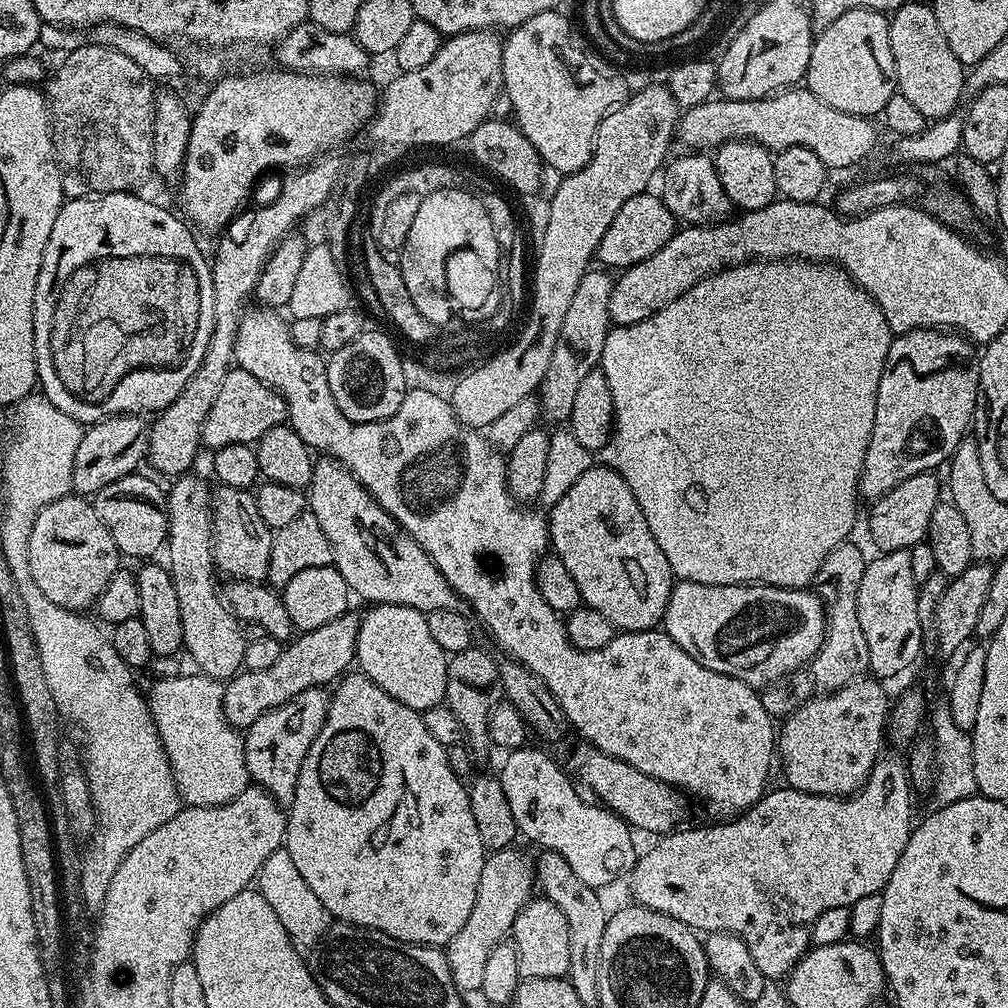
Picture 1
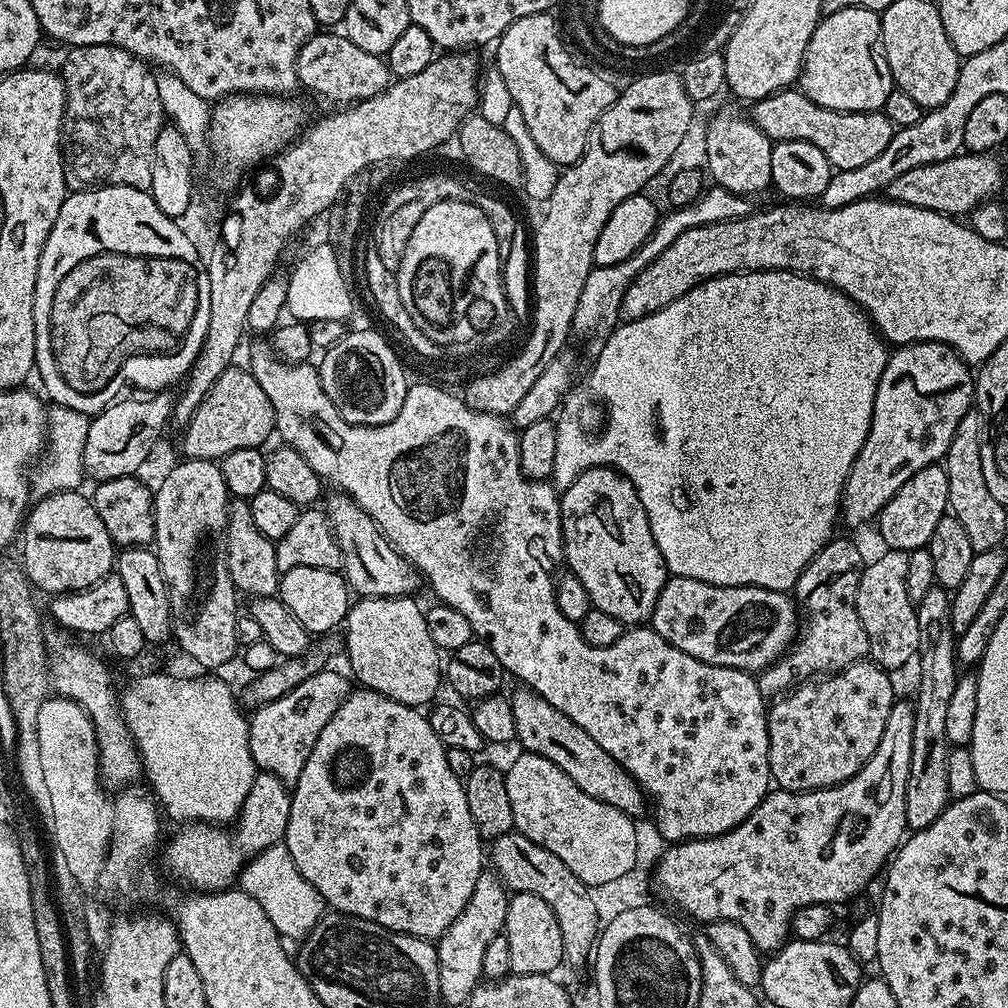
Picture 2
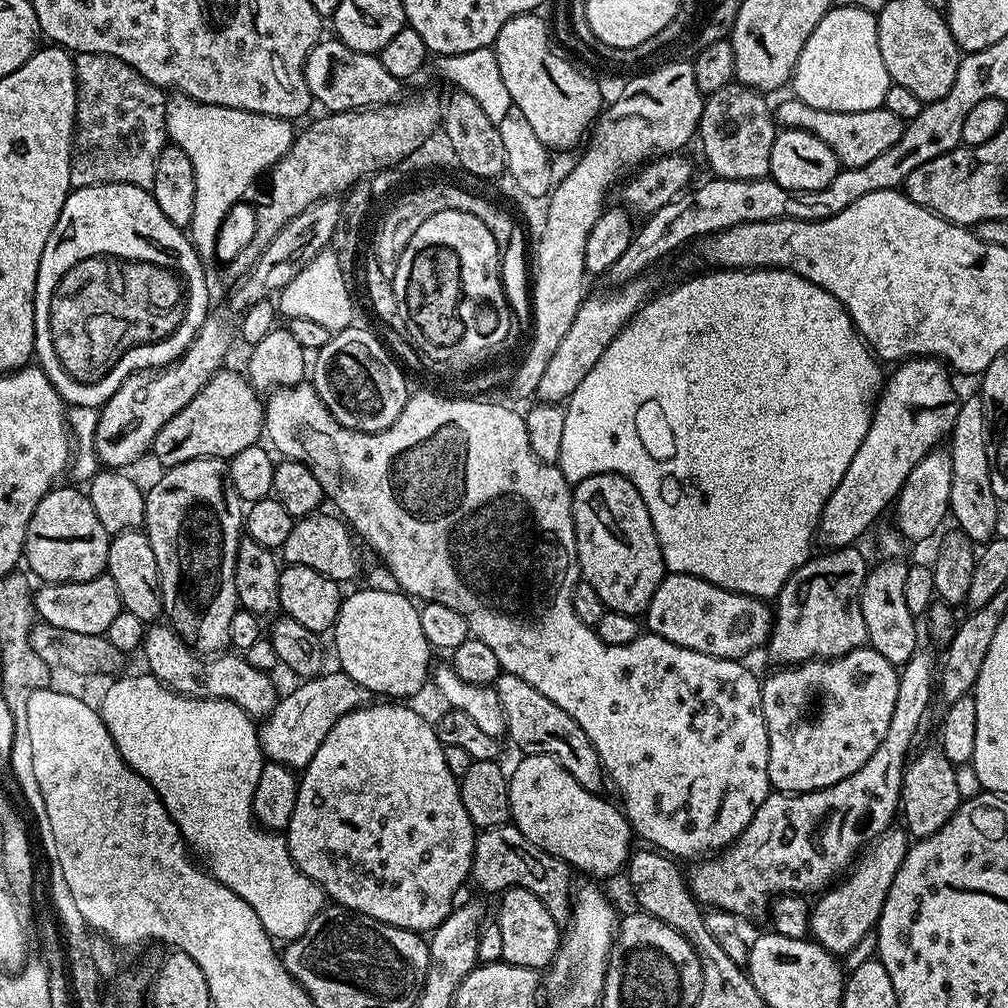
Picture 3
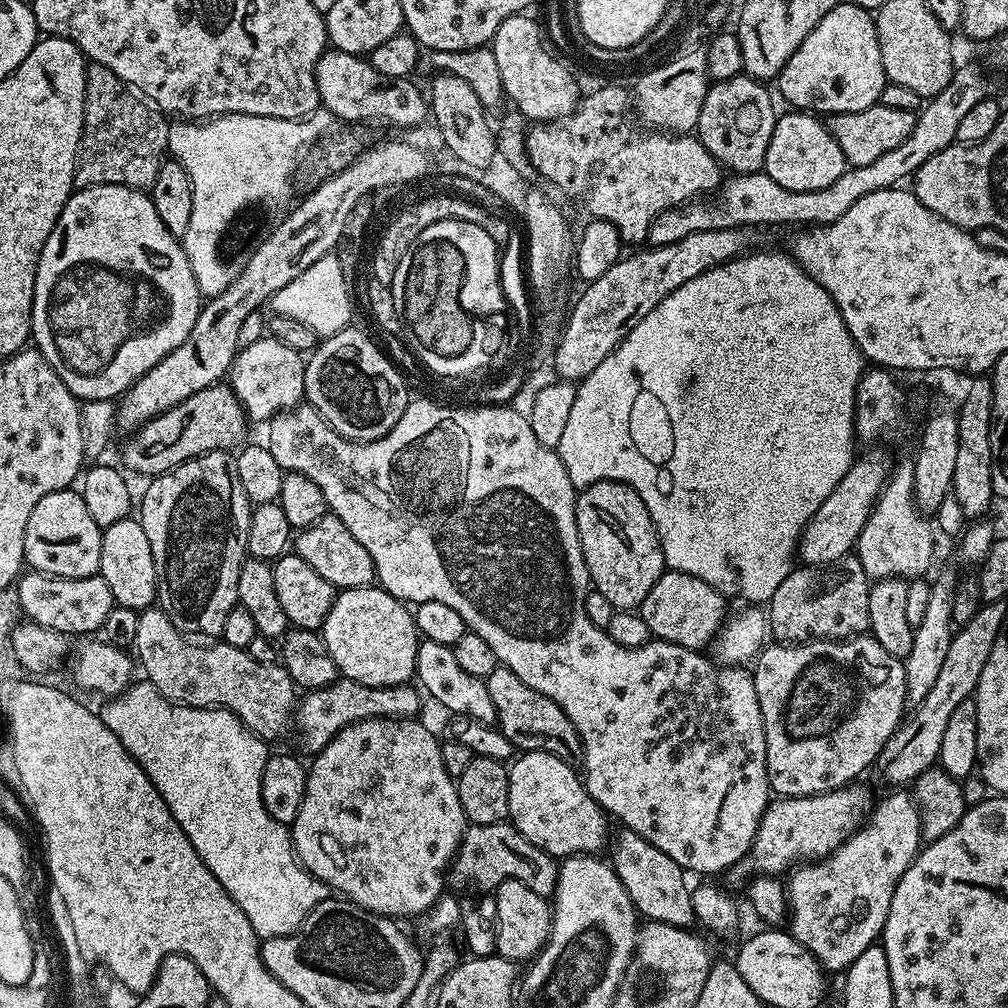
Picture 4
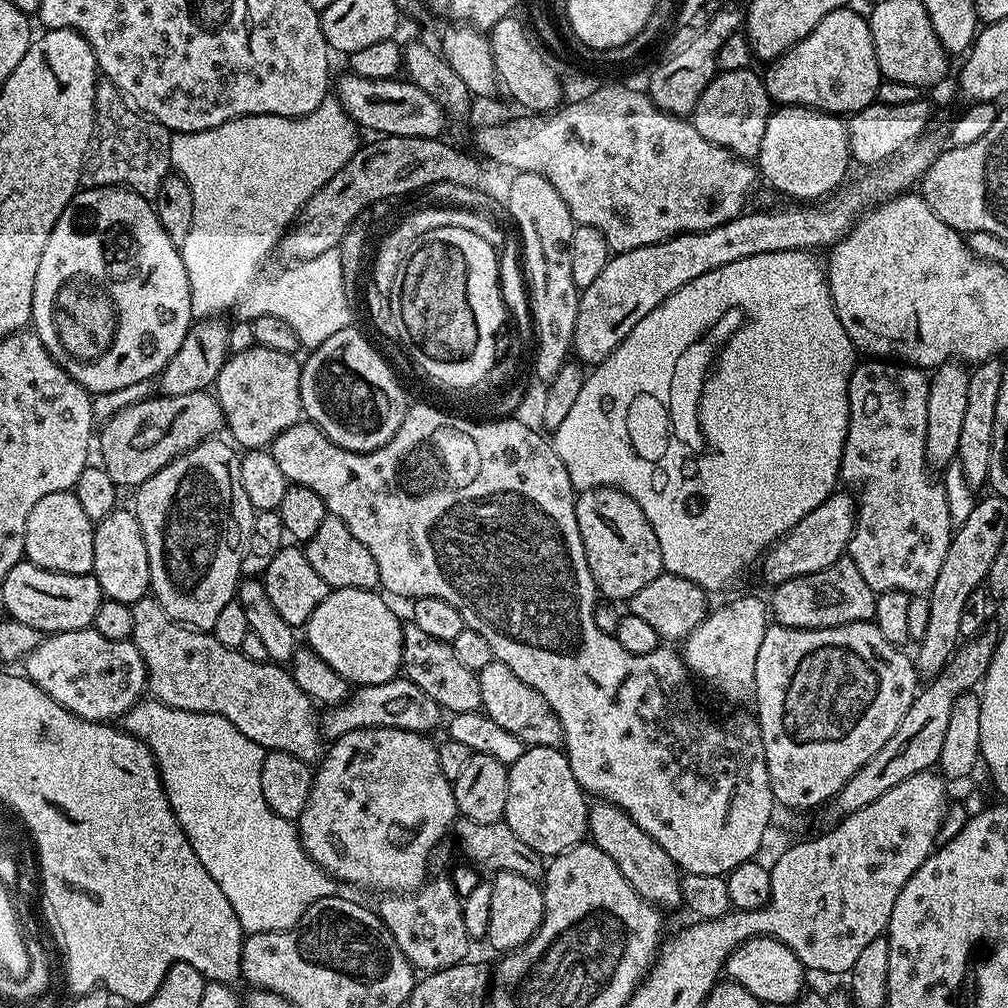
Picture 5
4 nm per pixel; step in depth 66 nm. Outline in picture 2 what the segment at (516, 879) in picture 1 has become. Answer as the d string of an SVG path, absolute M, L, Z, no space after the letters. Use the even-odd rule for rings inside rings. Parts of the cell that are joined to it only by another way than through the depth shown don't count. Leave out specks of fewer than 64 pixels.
M482 874L478 878L474 894L470 894L470 902L466 902L462 914L458 914L455 922L438 937L436 957L440 963L440 998L445 1005L463 1005L467 1001L484 976L482 957L486 955L486 946L504 931L509 893L495 875L488 875Z

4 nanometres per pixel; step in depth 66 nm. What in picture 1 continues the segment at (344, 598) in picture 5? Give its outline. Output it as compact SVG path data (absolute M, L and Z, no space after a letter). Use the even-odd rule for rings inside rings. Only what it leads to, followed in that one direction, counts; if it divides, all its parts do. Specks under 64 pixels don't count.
M377 604L360 616L355 663L359 671L390 698L424 713L439 705L446 694L449 657L430 635L428 617L410 606Z

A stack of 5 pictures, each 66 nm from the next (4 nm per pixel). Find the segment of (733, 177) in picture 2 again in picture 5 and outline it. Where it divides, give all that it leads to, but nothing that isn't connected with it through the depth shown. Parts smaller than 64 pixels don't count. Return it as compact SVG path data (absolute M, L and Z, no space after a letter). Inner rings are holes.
M751 67L729 72L717 71L706 90L702 90L690 117L698 134L702 134L706 142L714 142L749 162L760 155L766 122L774 111L774 102L768 97L761 73L752 71Z

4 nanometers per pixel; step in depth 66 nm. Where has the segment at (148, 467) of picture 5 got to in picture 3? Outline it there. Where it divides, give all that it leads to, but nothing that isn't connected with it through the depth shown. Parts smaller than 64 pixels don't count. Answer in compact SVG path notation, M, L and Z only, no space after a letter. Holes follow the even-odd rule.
M225 366L212 375L210 382L206 382L206 386L202 386L202 390L198 390L198 394L194 394L178 414L174 414L162 430L158 430L150 449L151 455L156 455L157 462L164 464L165 469L202 456L227 462L234 454L246 450L246 446L254 446L265 435L264 405L261 393L253 388L247 375Z

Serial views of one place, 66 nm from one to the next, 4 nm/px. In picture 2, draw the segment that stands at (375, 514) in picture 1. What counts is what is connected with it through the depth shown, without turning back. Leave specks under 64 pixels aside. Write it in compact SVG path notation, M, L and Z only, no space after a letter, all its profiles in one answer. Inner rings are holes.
M332 494L326 507L328 525L332 527L338 542L340 563L349 589L357 597L369 596L412 596L415 588L422 584L422 577L405 556L401 556L384 536L374 518L366 514L348 496Z

